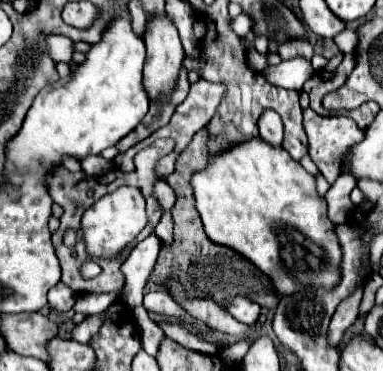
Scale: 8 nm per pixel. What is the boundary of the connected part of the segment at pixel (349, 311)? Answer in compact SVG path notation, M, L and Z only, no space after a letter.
M362 283L358 285L358 291L354 291L354 295L350 299L346 299L346 303L342 303L342 307L338 307L338 311L334 313L334 319L330 321L328 327L328 339L330 343L338 345L342 341L344 331L356 321L358 313L360 313L360 299L362 299Z

